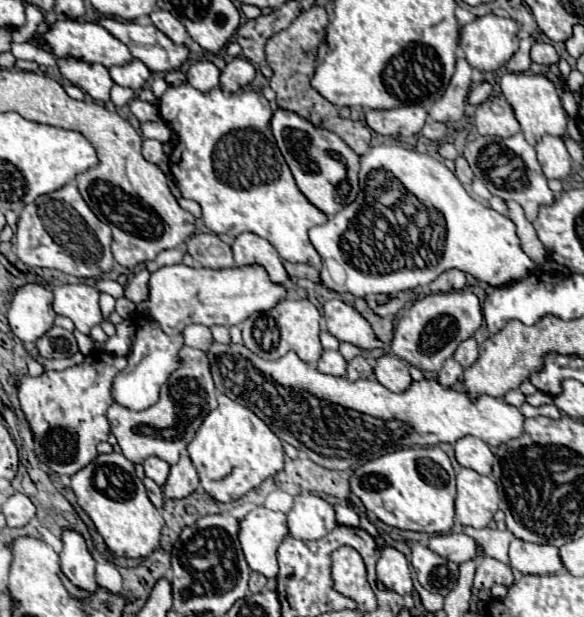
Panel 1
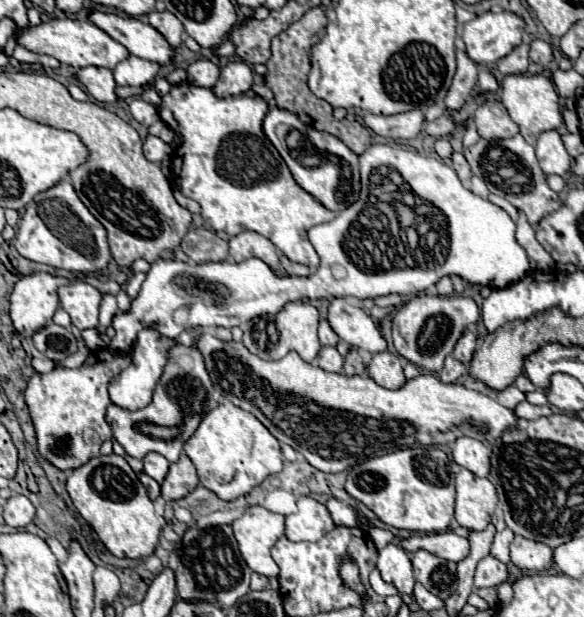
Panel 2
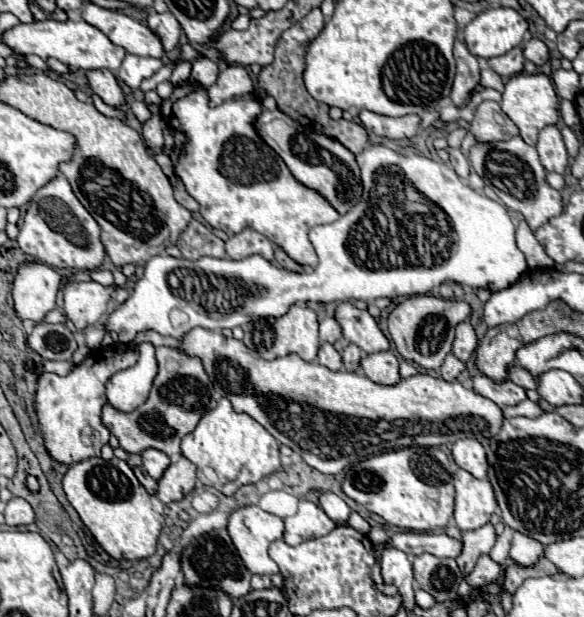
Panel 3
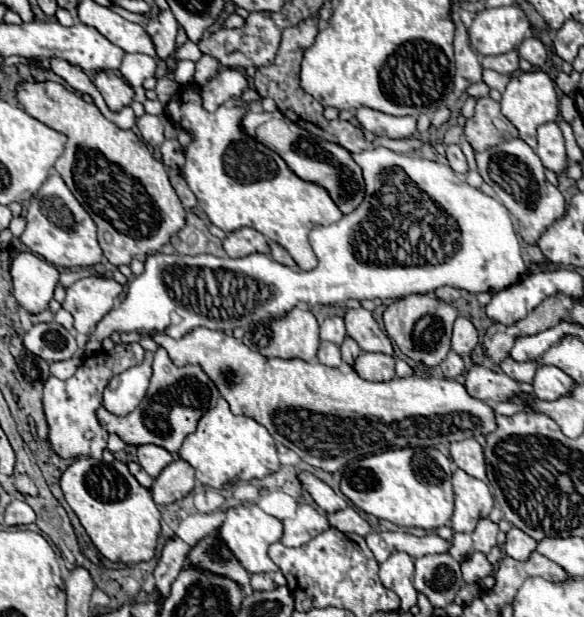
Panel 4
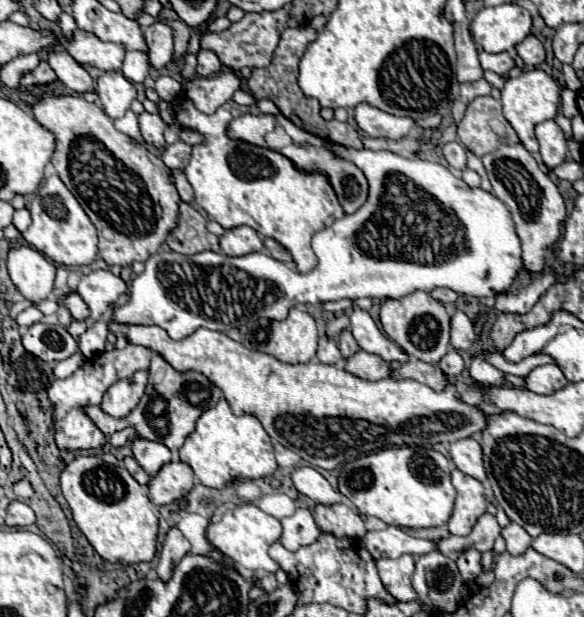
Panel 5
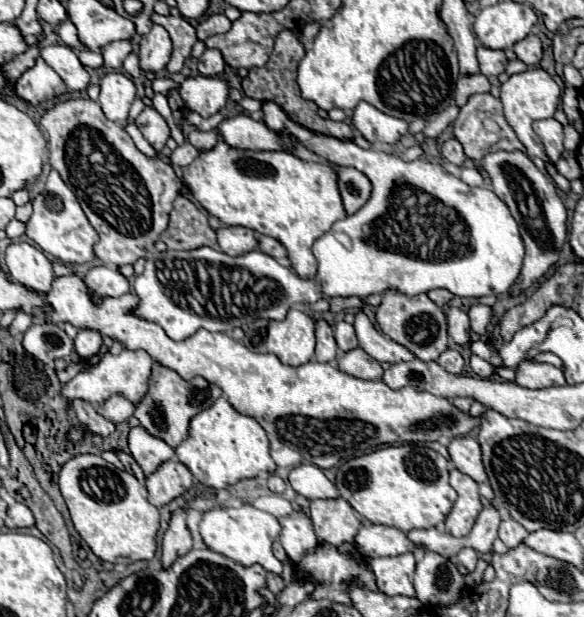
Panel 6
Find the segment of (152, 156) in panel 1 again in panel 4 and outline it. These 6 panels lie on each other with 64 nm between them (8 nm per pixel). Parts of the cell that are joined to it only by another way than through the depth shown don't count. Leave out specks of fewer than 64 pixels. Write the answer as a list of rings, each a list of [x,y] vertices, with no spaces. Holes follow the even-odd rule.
[[[144,114],[138,118],[138,130],[144,138],[146,144],[158,148],[164,142],[164,134],[162,134],[162,116],[152,116],[152,114]]]

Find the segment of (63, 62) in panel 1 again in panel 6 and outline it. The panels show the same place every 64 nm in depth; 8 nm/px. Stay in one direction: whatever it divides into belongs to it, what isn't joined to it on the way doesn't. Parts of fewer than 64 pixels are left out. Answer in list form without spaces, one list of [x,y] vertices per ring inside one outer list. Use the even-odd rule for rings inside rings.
[[[110,72],[100,82],[100,106],[108,120],[122,122],[126,120],[130,106],[136,98],[136,88],[128,76],[122,72]]]

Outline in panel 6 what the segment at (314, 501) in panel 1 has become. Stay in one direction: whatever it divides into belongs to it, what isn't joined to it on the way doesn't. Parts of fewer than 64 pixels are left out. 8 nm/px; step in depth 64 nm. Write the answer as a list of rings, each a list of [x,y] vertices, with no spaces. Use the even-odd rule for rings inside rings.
[[[294,512],[286,518],[280,518],[280,526],[282,526],[282,532],[278,536],[278,542],[282,544],[282,548],[286,550],[288,558],[294,564],[302,560],[306,552],[312,552],[318,546],[312,522],[306,514]]]

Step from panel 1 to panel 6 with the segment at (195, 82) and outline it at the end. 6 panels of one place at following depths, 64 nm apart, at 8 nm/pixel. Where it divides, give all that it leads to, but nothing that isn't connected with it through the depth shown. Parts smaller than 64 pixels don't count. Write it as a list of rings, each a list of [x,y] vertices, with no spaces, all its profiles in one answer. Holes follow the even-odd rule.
[[[216,48],[204,50],[204,54],[198,58],[198,70],[204,76],[218,76],[224,72],[224,68],[226,62],[222,60],[222,52],[218,52]]]

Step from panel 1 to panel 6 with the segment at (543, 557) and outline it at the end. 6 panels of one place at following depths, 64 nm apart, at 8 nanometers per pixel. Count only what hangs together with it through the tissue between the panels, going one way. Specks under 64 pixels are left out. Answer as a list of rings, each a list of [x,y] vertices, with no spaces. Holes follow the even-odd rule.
[[[504,518],[500,522],[500,528],[498,528],[498,536],[500,540],[508,546],[508,548],[514,548],[518,546],[524,538],[526,538],[526,528],[522,528],[522,524],[518,524],[514,518]]]

